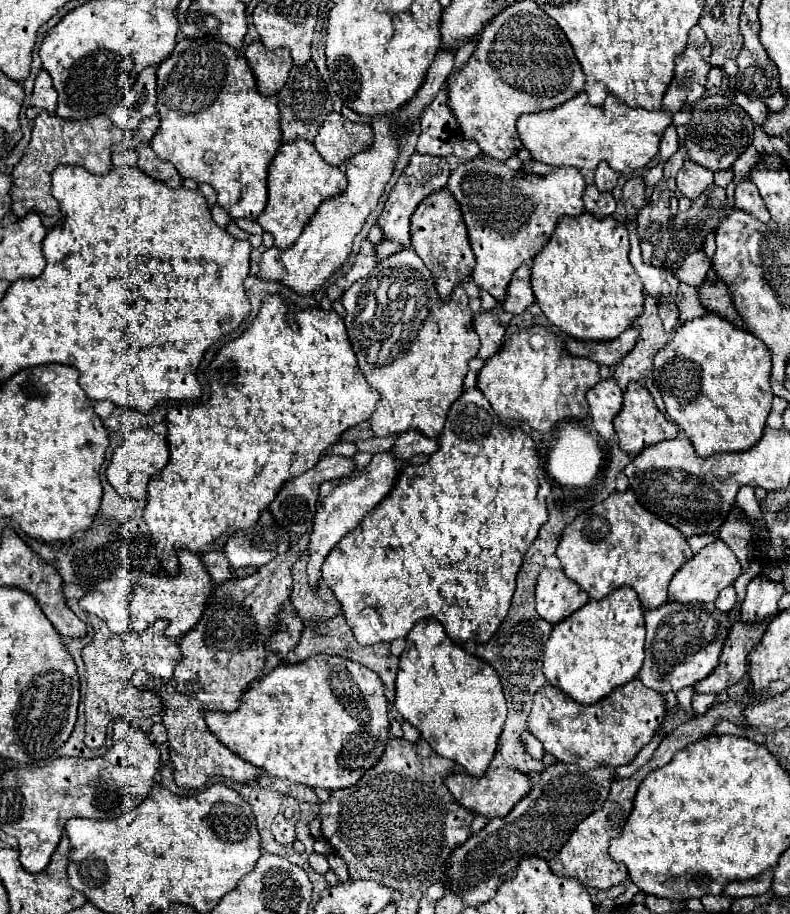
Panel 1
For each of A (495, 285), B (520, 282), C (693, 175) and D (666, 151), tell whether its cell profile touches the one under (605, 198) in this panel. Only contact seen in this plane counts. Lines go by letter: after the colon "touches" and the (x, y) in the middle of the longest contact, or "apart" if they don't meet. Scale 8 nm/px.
A: touches (582, 198)
B: apart
C: apart
D: apart

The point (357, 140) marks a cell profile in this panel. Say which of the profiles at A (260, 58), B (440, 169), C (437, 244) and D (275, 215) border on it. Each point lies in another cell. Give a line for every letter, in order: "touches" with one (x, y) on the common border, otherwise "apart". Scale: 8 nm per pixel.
A: apart
B: apart
C: apart
D: touches (323, 158)

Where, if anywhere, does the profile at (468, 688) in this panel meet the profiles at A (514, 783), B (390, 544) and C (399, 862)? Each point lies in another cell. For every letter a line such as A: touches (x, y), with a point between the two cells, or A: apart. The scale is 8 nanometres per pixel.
A: touches (474, 775)
B: touches (441, 625)
C: touches (435, 751)

